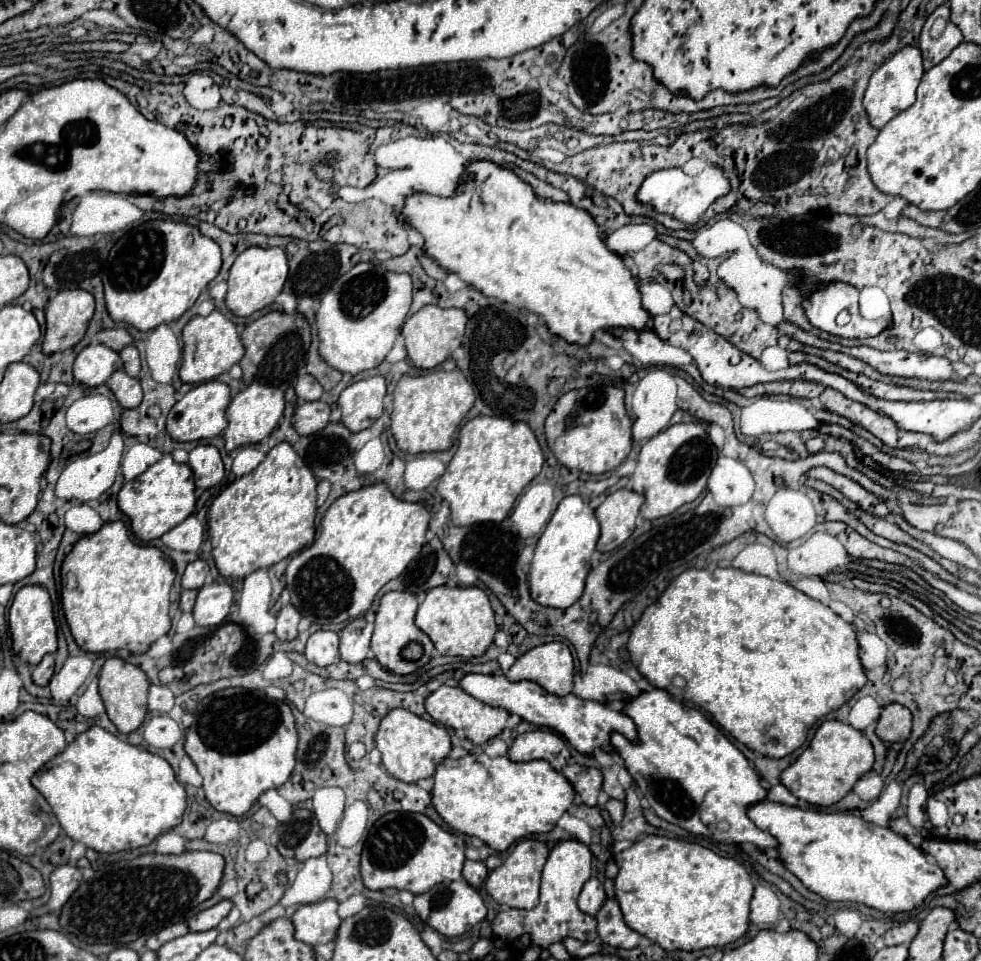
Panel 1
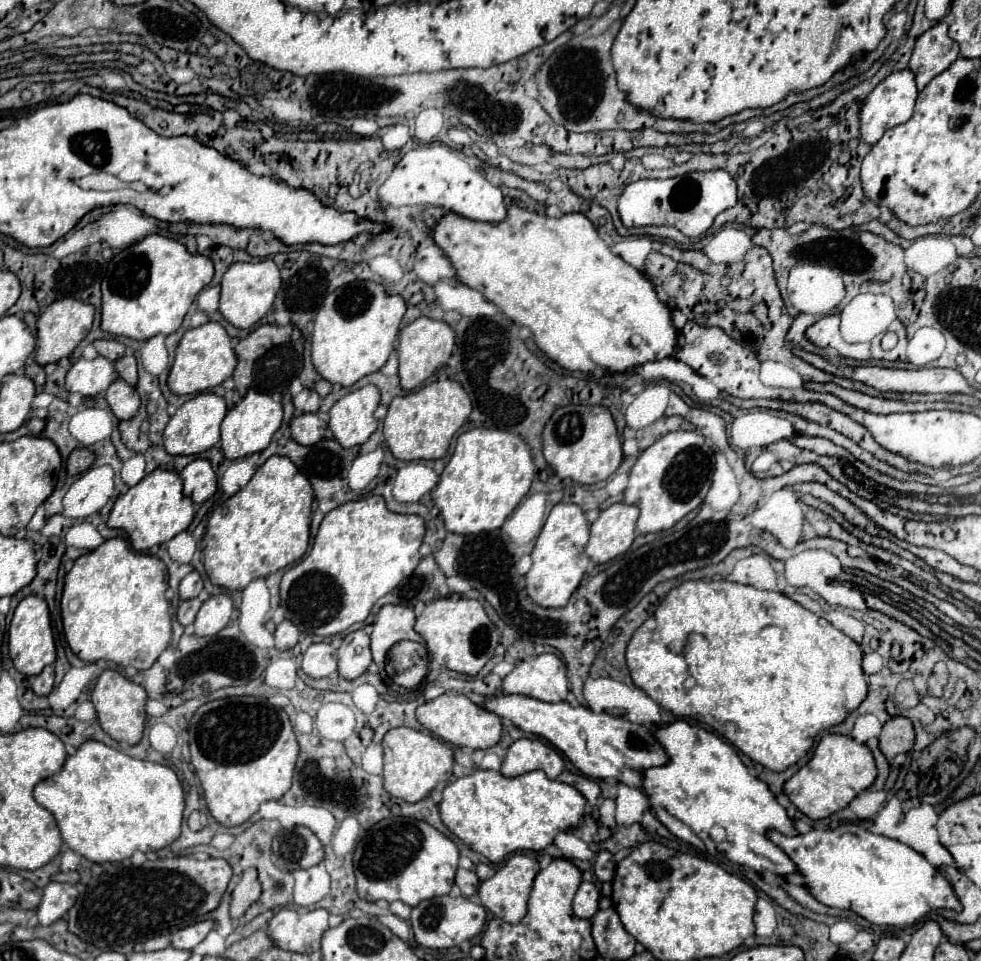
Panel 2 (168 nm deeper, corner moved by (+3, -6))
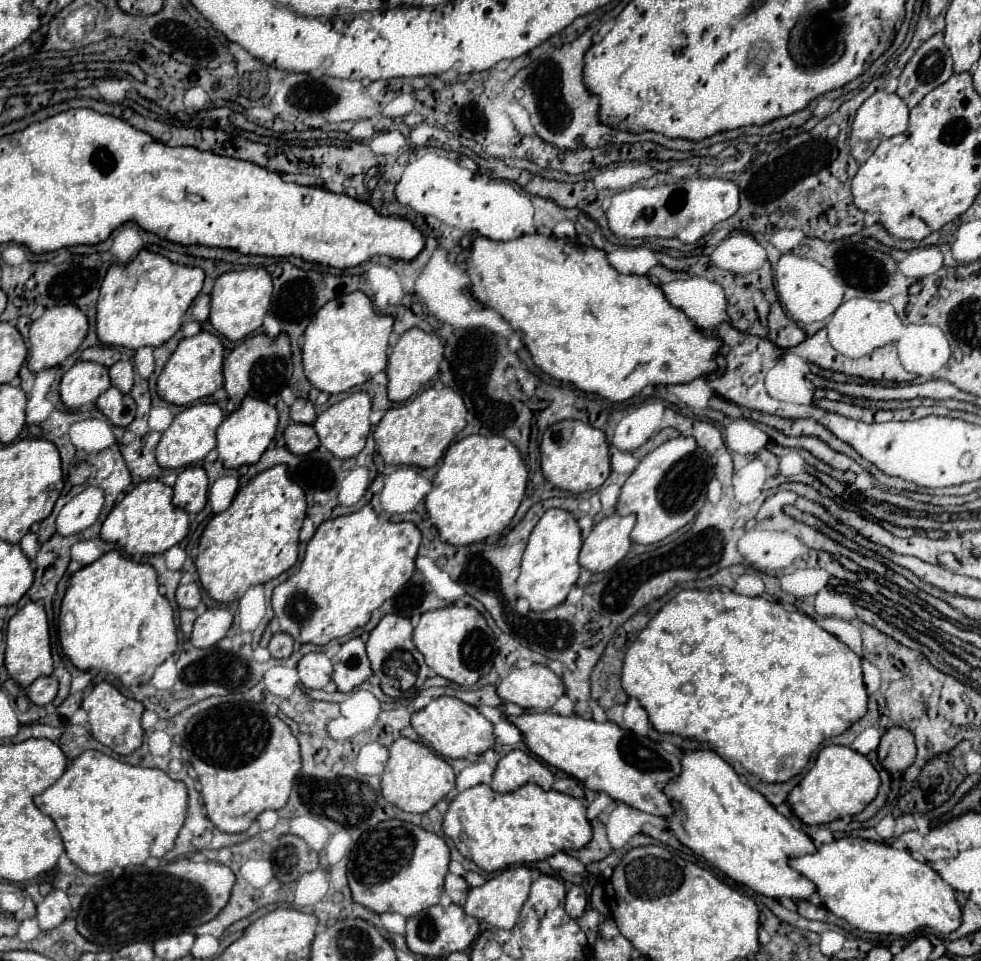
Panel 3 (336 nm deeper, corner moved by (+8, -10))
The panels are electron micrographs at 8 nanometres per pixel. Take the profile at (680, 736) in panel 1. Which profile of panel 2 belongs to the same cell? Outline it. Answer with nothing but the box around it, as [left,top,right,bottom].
[643,721,797,877]

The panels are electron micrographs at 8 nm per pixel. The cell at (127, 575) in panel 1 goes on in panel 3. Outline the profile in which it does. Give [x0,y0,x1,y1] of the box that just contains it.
[58,551,178,687]

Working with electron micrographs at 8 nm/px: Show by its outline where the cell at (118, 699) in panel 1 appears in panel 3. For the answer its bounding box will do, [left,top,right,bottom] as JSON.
[82,681,144,755]

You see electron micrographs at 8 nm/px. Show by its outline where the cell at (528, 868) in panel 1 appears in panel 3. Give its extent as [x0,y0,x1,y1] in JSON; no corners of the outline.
[464,865,532,929]

